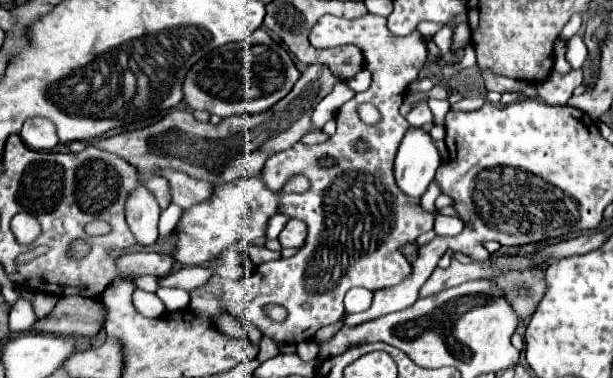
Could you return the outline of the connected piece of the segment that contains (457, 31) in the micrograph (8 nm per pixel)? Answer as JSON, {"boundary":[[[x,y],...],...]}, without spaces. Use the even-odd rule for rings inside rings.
{"boundary":[[[458,24],[454,28],[454,38],[452,38],[452,46],[450,52],[458,54],[462,48],[466,48],[470,42],[470,26],[468,24]]]}

